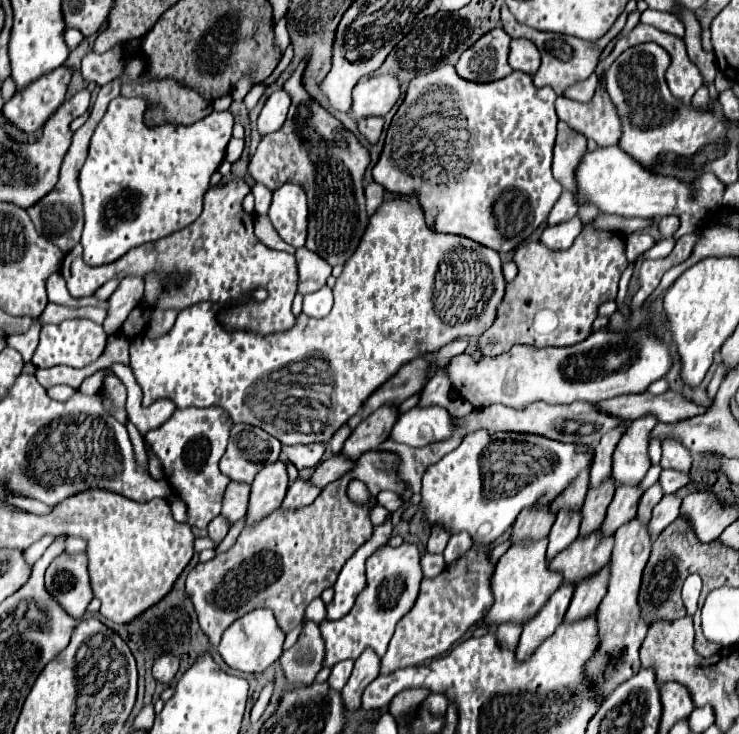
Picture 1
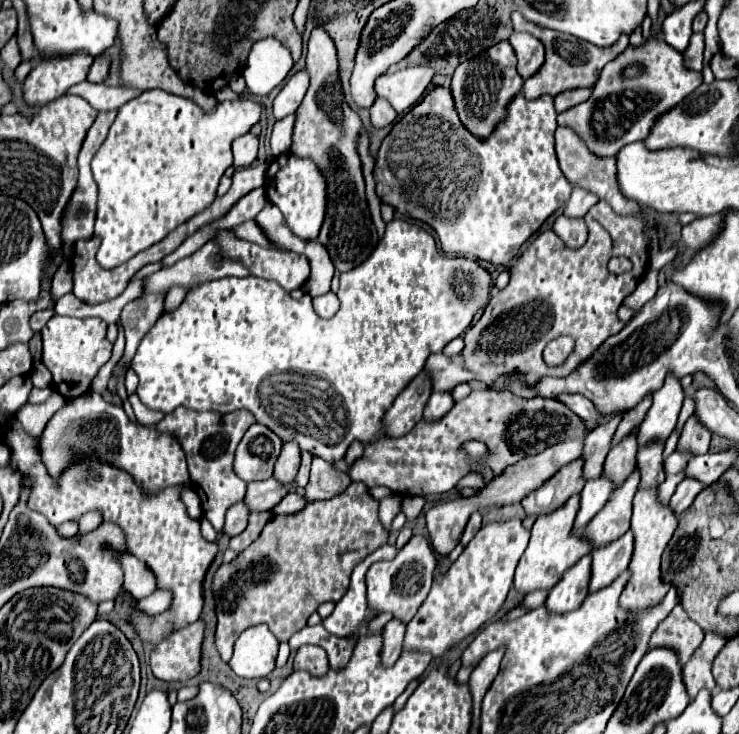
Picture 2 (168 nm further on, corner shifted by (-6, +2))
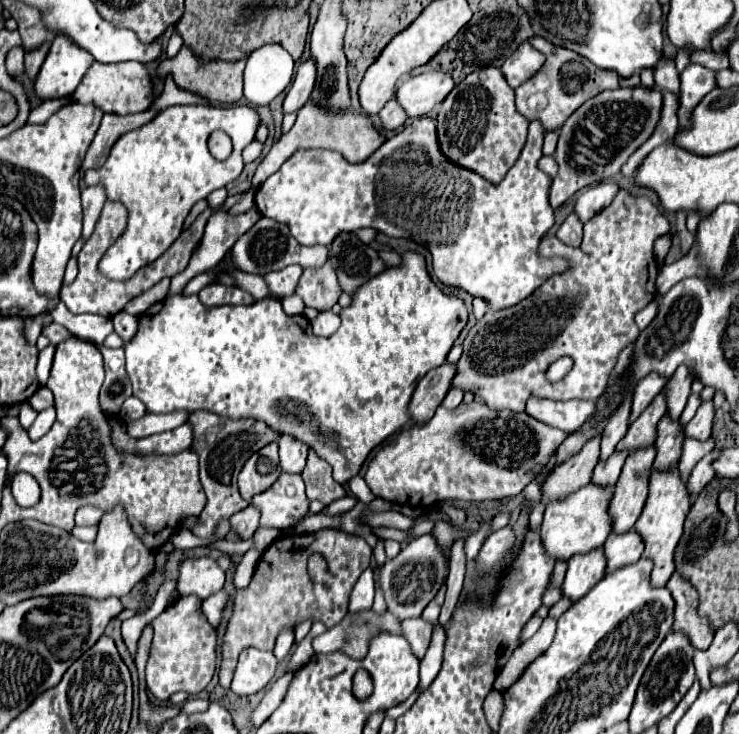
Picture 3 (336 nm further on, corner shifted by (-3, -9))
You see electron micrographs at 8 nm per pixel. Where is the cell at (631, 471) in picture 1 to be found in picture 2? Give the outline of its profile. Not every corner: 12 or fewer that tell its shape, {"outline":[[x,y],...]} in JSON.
{"outline":[[668,372],[640,424],[638,444],[666,440],[676,426],[684,390]]}

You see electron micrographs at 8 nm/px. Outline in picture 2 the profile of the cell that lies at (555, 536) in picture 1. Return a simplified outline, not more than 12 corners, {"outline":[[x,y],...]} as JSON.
{"outline":[[608,476],[588,480],[574,530],[588,526],[612,494]]}

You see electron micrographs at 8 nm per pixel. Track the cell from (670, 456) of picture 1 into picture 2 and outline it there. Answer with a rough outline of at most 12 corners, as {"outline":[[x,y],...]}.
{"outline":[[696,416],[682,428],[678,448],[704,454],[710,446],[710,430]]}

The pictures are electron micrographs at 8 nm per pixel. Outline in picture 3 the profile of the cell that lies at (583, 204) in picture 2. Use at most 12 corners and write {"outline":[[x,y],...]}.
{"outline":[[597,183],[583,189],[573,209],[581,223],[611,203],[619,187]]}

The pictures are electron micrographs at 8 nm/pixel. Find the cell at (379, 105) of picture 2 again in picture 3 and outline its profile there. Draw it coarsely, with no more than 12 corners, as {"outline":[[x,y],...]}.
{"outline":[[393,99],[379,111],[381,125],[393,131],[407,115]]}

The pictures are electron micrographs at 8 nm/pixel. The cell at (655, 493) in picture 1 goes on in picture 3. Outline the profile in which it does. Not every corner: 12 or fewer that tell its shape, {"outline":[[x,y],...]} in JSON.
{"outline":[[685,439],[679,459],[681,481],[713,449],[713,439]]}

